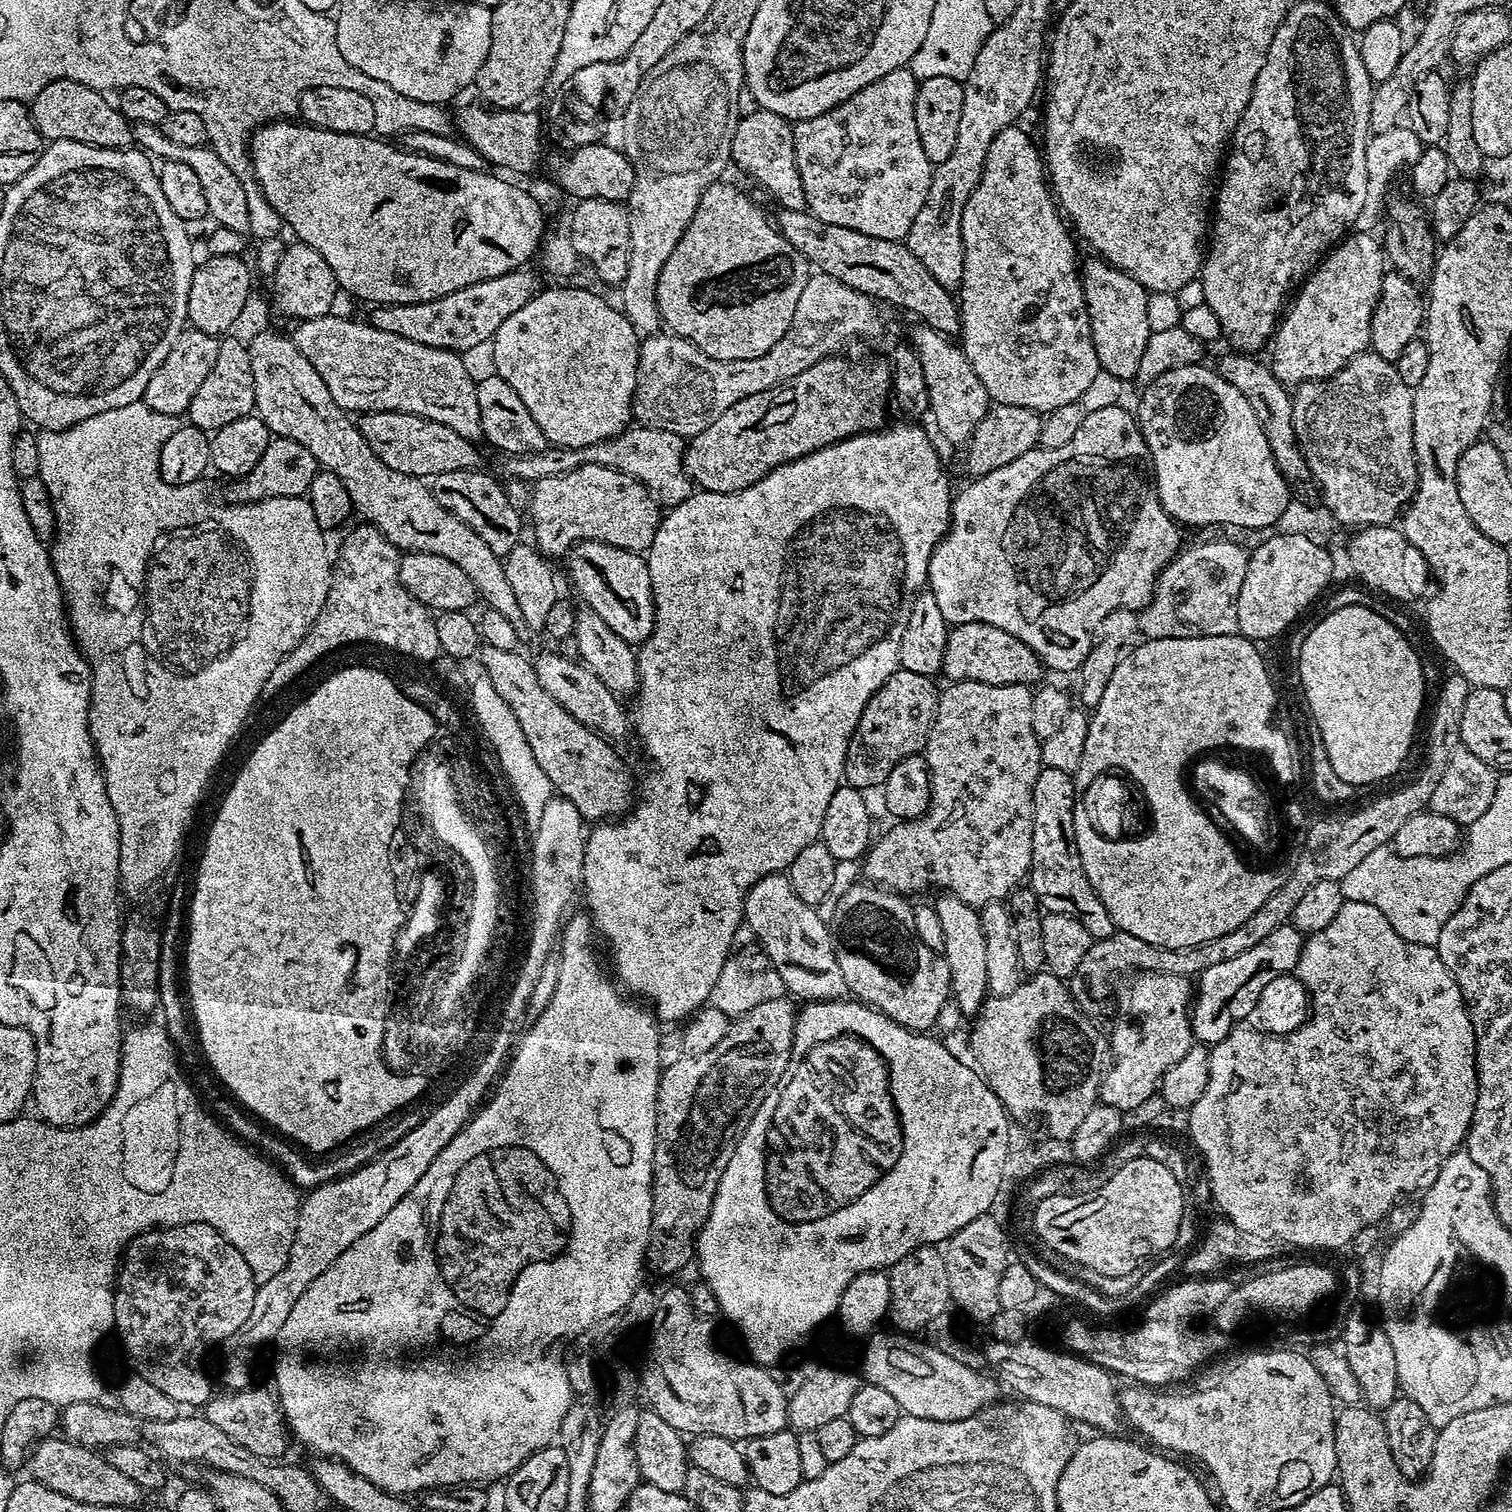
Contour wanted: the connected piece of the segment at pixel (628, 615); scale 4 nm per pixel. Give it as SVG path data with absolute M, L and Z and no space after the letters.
M583 540L568 549L567 560L572 584L577 594L584 599L581 601L594 610L594 614L598 614L598 618L602 618L602 622L606 622L606 626L618 634L618 638L633 646L639 646L650 638L656 621L656 607L648 561L641 553L606 542Z

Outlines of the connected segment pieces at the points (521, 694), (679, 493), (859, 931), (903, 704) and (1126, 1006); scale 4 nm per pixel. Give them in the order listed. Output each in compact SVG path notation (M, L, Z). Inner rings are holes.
M484 644L478 653L478 661L483 671L490 678L494 690L514 710L514 718L518 718L518 726L522 726L522 734L526 734L526 742L530 742L530 750L534 750L534 758L538 766L550 778L553 789L559 795L564 796L574 806L578 806L578 814L586 822L604 822L609 818L619 818L631 809L634 803L634 780L628 773L628 768L616 757L616 752L611 743L599 736L596 732L590 731L582 722L578 722L565 710L546 690L542 690L542 682L538 682L538 674L534 670L532 660L523 656L523 651L498 650L494 646Z
M629 426L614 438L594 442L585 448L557 448L549 446L540 452L526 456L508 456L504 468L511 479L531 482L538 478L550 478L550 474L562 474L583 464L597 464L616 468L622 474L630 474L665 509L676 508L685 498L692 495L694 485L684 468L685 437L670 434L670 430L654 430L643 426Z
M867 882L855 883L848 893L838 899L830 923L834 958L842 970L842 978L846 978L849 993L859 1003L878 1009L898 1022L898 1026L909 1028L911 1032L927 1033L935 1029L938 1012L942 1004L950 999L950 966L946 966L943 954L930 950L930 946L918 938L914 930L913 905L904 900L907 899L899 892L890 892Z
M899 667L872 695L870 702L866 702L846 750L843 783L847 787L879 789L886 782L890 770L894 770L904 756L923 753L940 697L936 682L933 677Z
M1142 972L1133 975L1129 980L1132 981L1129 982L1128 989L1120 996L1120 1017L1117 1018L1116 1025L1113 1026L1112 1032L1110 1031L1110 1052L1114 1059L1111 1061L1110 1067L1103 1077L1099 1095L1099 1099L1103 1101L1103 1103L1116 1107L1123 1114L1128 1114L1131 1108L1142 1107L1151 1096L1155 1097L1157 1095L1166 1070L1170 1070L1170 1066L1174 1066L1174 1062L1180 1061L1186 1055L1186 1050L1190 1050L1190 1046L1194 1042L1192 1035L1192 1018L1190 1015L1190 1009L1194 999L1194 984L1189 977L1175 976L1174 974L1158 974L1157 972Z

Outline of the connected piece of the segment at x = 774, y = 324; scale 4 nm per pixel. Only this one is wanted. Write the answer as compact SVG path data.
M724 183L711 184L706 190L706 194L702 194L702 198L698 202L698 210L694 210L694 218L690 222L690 226L686 226L678 246L674 246L674 254L670 254L670 258L666 258L666 266L662 266L662 274L658 274L656 290L658 310L663 327L671 335L689 340L695 348L702 350L710 358L715 360L762 358L762 354L766 354L766 350L770 350L770 346L774 346L774 342L778 342L778 338L782 338L782 334L786 334L786 330L790 330L790 322L794 322L794 309L798 306L798 297L802 295L802 289L806 287L810 275L810 265L806 258L802 258L802 254L798 254L798 250L794 250L794 246L790 246L790 242L780 233L780 229L776 227L770 216L767 216L742 189Z

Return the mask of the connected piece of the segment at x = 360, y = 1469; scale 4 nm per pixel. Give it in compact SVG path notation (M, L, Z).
M581 914L571 920L572 917L562 928L562 943L558 948L560 969L554 998L550 998L546 1010L531 1021L532 1029L530 1024L519 1037L495 1085L494 1094L484 1100L476 1115L448 1143L446 1150L430 1162L430 1170L418 1178L402 1202L398 1202L398 1206L394 1206L374 1230L362 1234L354 1246L342 1250L336 1261L306 1286L302 1298L294 1302L274 1343L277 1348L276 1361L272 1364L272 1372L276 1375L274 1392L289 1433L295 1439L297 1436L306 1447L313 1448L317 1457L340 1460L386 1492L424 1494L453 1486L476 1486L481 1483L479 1480L499 1481L522 1466L530 1454L553 1443L556 1431L562 1426L562 1418L566 1418L566 1410L574 1402L574 1391L565 1372L566 1360L560 1357L564 1344L579 1341L584 1332L602 1318L624 1312L636 1292L640 1267L643 1269L646 1264L648 1236L652 1232L656 1095L662 1071L660 1032L656 1029L658 1020L647 1007L625 995L610 979L606 968L604 973L595 950L591 948L592 936L594 940L591 919Z

